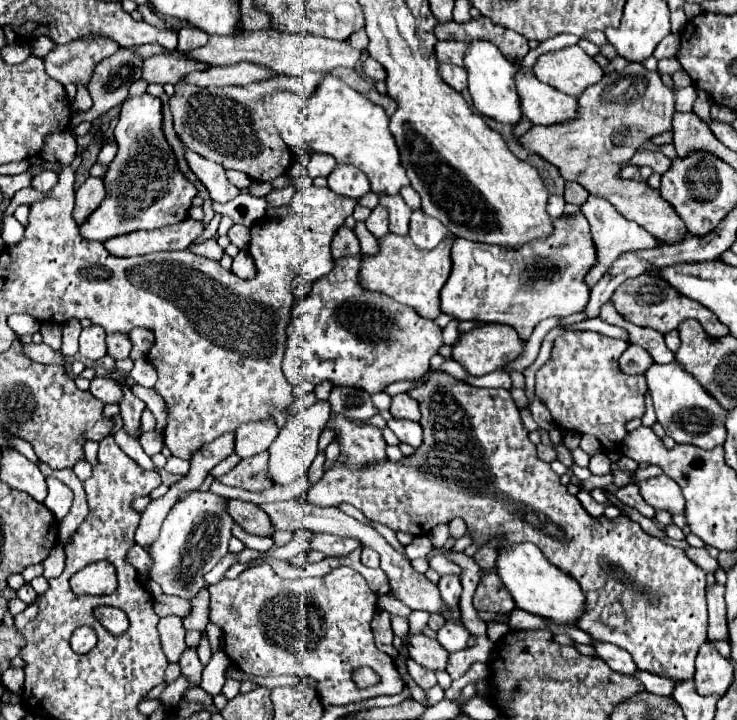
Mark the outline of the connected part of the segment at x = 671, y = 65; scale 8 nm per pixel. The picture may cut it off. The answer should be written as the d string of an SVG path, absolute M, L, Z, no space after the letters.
M668 58L658 60L657 72L659 74L669 74L672 76L674 73L681 69L681 65L677 58Z

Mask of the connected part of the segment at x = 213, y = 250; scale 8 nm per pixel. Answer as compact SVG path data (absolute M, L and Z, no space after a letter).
M213 238L213 240L207 240L207 242L203 242L203 244L193 244L189 250L195 252L195 254L199 254L199 256L203 256L203 258L217 260L217 262L219 262L221 256L223 256L223 248L217 244L215 238Z

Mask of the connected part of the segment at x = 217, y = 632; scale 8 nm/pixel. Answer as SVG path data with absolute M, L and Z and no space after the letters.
M209 620L205 632L209 638L212 653L221 651L223 649L223 635L221 630Z

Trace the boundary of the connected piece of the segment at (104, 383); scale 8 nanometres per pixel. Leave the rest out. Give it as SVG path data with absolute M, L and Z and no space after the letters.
M95 376L91 380L91 394L95 398L99 398L103 404L111 404L111 402L119 402L121 398L121 386L111 380L111 378L101 378L101 376Z

